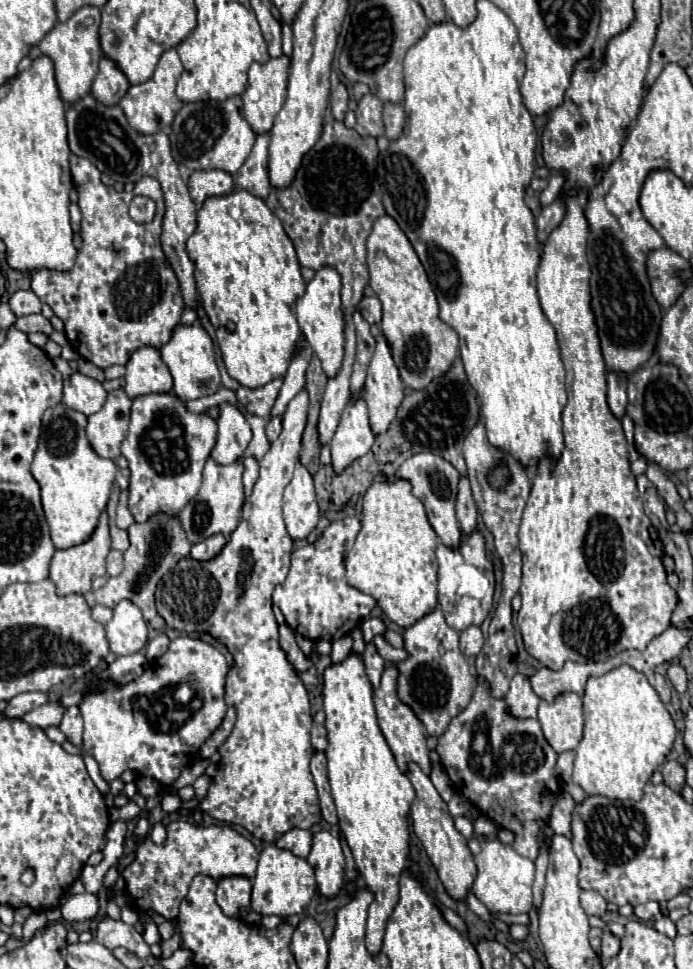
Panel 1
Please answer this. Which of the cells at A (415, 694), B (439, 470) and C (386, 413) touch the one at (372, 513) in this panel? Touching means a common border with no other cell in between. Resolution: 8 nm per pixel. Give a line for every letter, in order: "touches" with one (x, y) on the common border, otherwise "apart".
A: touches (419, 619)
B: touches (423, 506)
C: apart

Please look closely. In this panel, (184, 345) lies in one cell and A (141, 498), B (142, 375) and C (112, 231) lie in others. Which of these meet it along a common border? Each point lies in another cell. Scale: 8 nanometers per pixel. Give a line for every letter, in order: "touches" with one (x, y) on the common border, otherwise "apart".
A: touches (177, 397)
B: touches (167, 368)
C: touches (170, 336)

